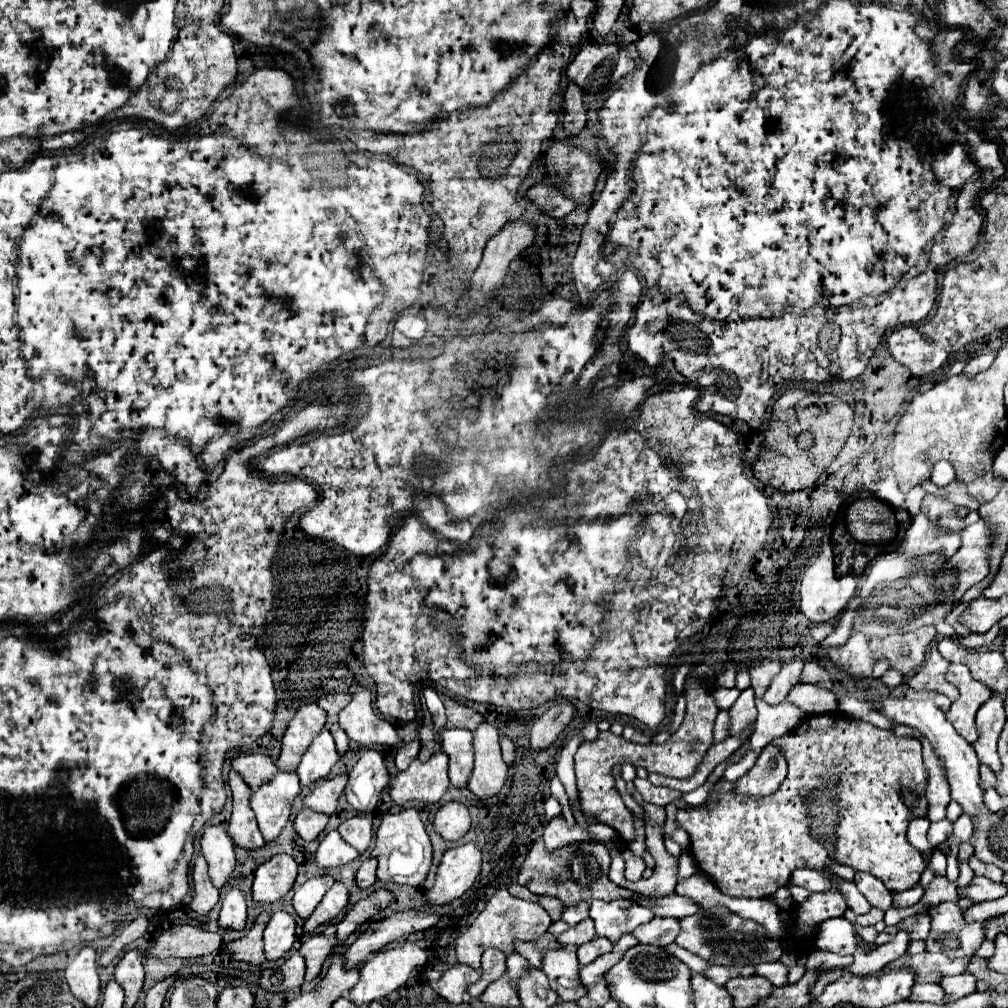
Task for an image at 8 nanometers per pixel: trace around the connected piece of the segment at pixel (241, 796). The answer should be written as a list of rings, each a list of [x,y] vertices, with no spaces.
[[[233,768],[229,770],[229,786],[233,790],[233,816],[229,822],[229,836],[241,848],[247,848],[247,850],[261,848],[265,840],[257,828],[255,814],[251,812],[251,806],[249,806],[251,788],[243,782],[243,778]]]

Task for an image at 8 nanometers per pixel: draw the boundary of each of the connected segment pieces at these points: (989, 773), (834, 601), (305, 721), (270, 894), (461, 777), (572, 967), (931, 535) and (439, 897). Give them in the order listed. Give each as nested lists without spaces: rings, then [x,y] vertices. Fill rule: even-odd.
[[[981,764],[981,788],[995,788],[997,786],[997,778],[993,774],[993,770],[985,764]]]
[[[819,556],[801,580],[801,612],[815,624],[835,618],[855,594],[853,576],[837,576],[831,558]]]
[[[317,702],[303,704],[295,716],[291,718],[283,740],[281,740],[281,756],[277,760],[279,770],[295,770],[303,752],[311,744],[311,740],[325,726],[325,712],[317,706]]]
[[[275,854],[261,864],[253,880],[253,900],[275,902],[283,898],[297,878],[297,864],[289,854]]]
[[[443,728],[441,746],[449,756],[449,780],[457,788],[465,788],[473,768],[473,732],[463,728]]]
[[[569,948],[549,950],[543,956],[543,972],[549,978],[551,988],[567,1002],[575,1002],[585,996],[585,988],[579,982],[577,954]]]
[[[919,512],[911,520],[911,526],[905,532],[905,540],[903,540],[905,556],[941,552],[945,554],[945,558],[951,558],[959,548],[961,548],[961,534],[947,528],[939,528],[923,512]]]
[[[475,844],[449,848],[439,864],[435,886],[429,892],[431,904],[447,904],[465,894],[481,870],[481,850]]]

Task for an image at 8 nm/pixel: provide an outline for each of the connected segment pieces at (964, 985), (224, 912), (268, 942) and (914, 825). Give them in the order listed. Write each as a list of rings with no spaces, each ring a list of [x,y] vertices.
[[[969,972],[959,974],[959,976],[947,976],[939,984],[947,992],[947,998],[949,1000],[959,1000],[959,998],[969,996],[969,994],[973,994],[977,990],[977,980]]]
[[[229,888],[229,892],[225,894],[225,898],[221,902],[219,926],[241,930],[241,928],[245,928],[245,922],[247,922],[245,894],[239,888]]]
[[[275,910],[265,928],[265,956],[277,960],[285,956],[295,942],[295,920],[285,910]]]
[[[913,816],[907,830],[907,842],[911,846],[915,846],[923,856],[927,856],[927,852],[933,848],[927,838],[929,826],[930,822],[928,818],[917,818],[917,816]]]

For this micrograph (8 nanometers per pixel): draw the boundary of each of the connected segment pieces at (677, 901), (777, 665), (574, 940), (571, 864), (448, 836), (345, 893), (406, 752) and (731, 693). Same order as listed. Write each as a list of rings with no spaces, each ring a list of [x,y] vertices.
[[[671,894],[671,896],[665,896],[665,898],[645,898],[645,896],[639,896],[639,898],[633,898],[635,902],[647,906],[647,908],[653,908],[655,912],[659,912],[659,916],[673,916],[673,918],[683,918],[683,916],[691,916],[695,914],[699,908],[689,900],[689,898],[683,898],[683,896],[677,896],[677,894]]]
[[[761,660],[761,662],[753,662],[749,672],[751,672],[751,688],[755,690],[755,694],[763,694],[771,682],[771,678],[781,670],[781,662],[779,660]]]
[[[587,918],[587,920],[581,920],[579,924],[575,924],[573,928],[565,930],[561,936],[557,936],[559,944],[561,946],[569,946],[569,944],[575,944],[575,946],[581,946],[589,940],[595,938],[595,928],[593,928],[593,920]]]
[[[537,840],[535,846],[529,850],[521,870],[519,870],[519,884],[525,884],[533,894],[555,896],[565,906],[573,906],[581,900],[615,900],[615,898],[631,898],[631,890],[615,886],[609,878],[609,850],[603,844],[595,842],[575,842],[563,846],[555,852],[547,852],[543,840]]]
[[[447,802],[435,814],[435,830],[445,840],[459,840],[471,826],[471,816],[465,804]]]
[[[337,882],[335,886],[329,888],[329,892],[323,896],[323,900],[319,902],[319,906],[315,908],[315,912],[305,920],[303,930],[305,932],[313,932],[317,926],[333,920],[345,906],[349,900],[349,890],[345,884]]]
[[[413,740],[413,742],[407,742],[405,746],[401,746],[401,748],[397,750],[397,754],[395,754],[395,764],[397,764],[397,768],[399,768],[399,770],[405,770],[405,768],[409,766],[409,762],[417,758],[419,748],[421,748],[419,740]]]
[[[713,686],[713,688],[715,688],[715,700],[717,700],[721,710],[731,708],[741,694],[737,688],[721,688],[721,686]]]

